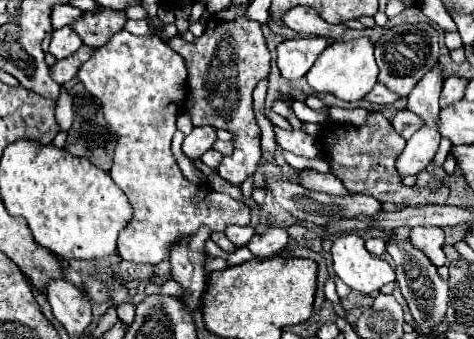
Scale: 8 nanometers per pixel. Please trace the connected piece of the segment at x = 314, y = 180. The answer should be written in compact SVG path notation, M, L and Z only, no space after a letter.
M300 170L298 172L298 184L306 190L314 192L326 192L326 194L348 194L348 190L342 190L342 184L334 174L320 174L314 170Z

